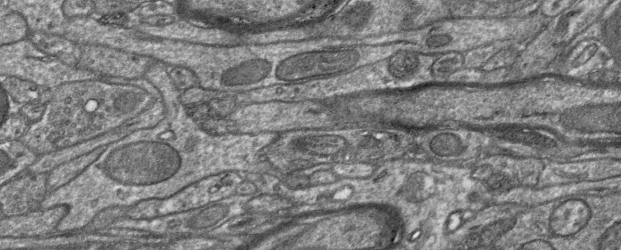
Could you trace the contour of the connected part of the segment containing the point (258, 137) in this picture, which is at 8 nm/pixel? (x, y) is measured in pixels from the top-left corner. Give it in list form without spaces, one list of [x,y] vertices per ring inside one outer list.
[[[155,61],[143,77],[160,91],[165,105],[164,118],[155,127],[136,130],[108,144],[103,153],[78,176],[47,193],[40,204],[41,210],[57,205],[68,207],[67,214],[59,221],[55,231],[82,230],[106,208],[130,208],[141,200],[165,199],[203,178],[224,171],[279,175],[264,154],[264,147],[273,143],[279,133],[210,134],[188,115],[186,106],[180,100],[181,91],[170,77],[166,64]]]

